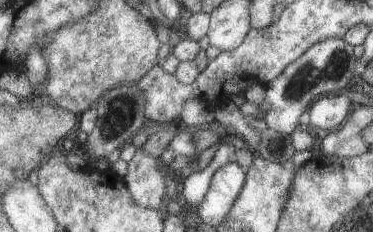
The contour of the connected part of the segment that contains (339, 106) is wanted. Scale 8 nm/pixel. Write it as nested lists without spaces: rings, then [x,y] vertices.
[[[322,96],[310,108],[310,130],[318,134],[338,132],[354,108],[348,96]]]

